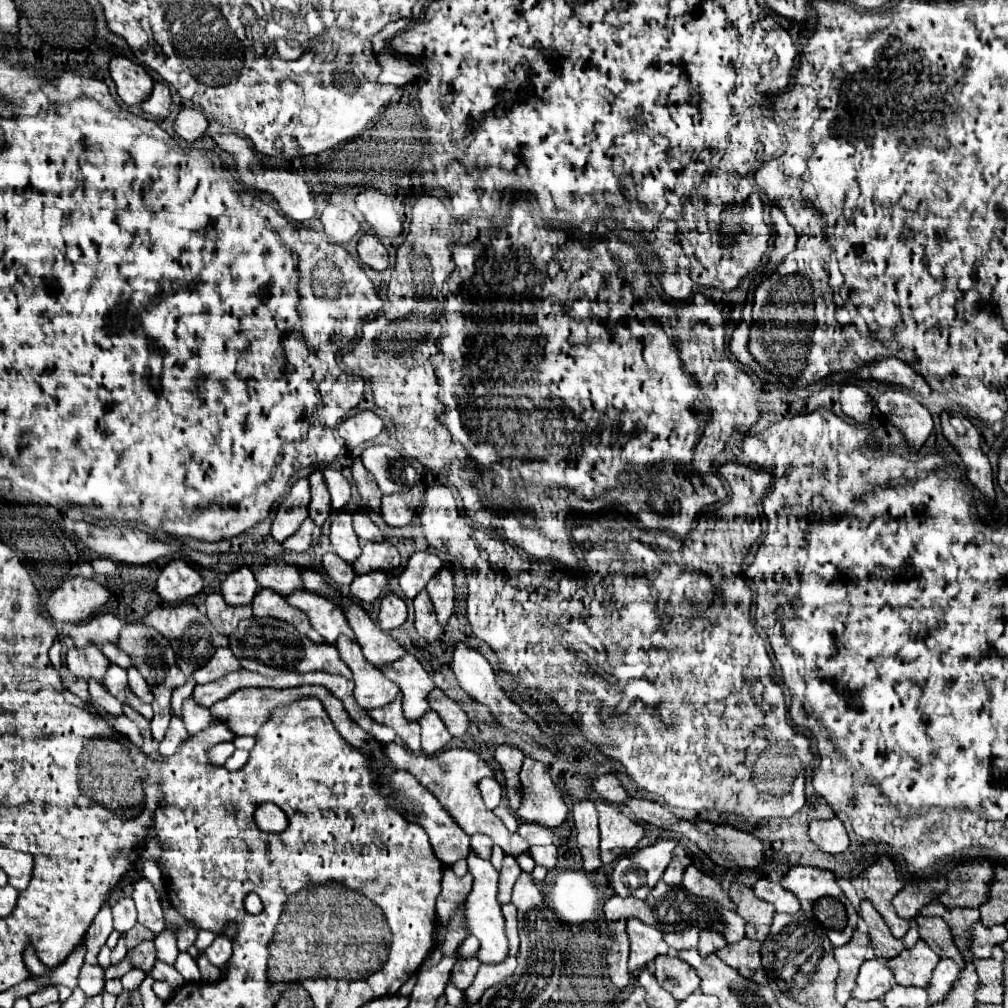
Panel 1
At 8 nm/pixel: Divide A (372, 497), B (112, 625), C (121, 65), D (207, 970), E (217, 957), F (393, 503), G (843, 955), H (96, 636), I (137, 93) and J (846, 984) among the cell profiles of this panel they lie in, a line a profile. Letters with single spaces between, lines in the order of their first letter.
A
B H
C I
D
E
F
G J

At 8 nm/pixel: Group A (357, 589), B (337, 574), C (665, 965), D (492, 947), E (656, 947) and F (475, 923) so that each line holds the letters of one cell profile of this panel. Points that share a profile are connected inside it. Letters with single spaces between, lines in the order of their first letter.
A
B
C
D F
E

